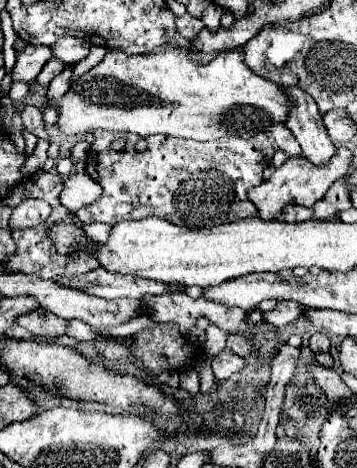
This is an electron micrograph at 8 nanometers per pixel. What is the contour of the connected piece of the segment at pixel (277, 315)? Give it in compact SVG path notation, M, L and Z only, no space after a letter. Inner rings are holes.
M290 300L290 302L278 302L274 310L270 310L270 312L264 314L264 320L268 324L280 328L280 326L286 326L286 324L294 322L300 314L302 314L302 304L294 304Z

